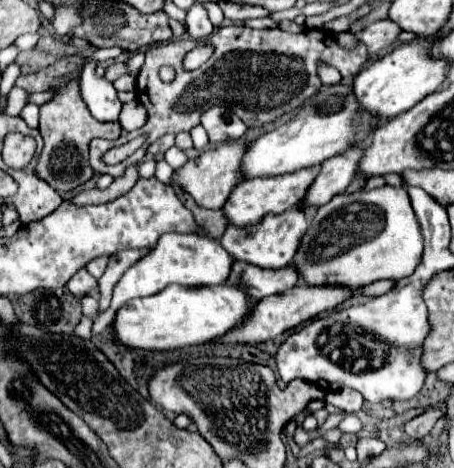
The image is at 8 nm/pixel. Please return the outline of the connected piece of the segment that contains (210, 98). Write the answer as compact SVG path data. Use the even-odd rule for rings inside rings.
M227 25L215 29L215 33L209 37L209 43L215 45L213 57L201 65L195 71L185 73L181 69L183 55L195 47L195 41L191 37L171 39L167 43L153 45L147 51L145 65L141 67L137 75L137 99L147 109L149 119L147 123L131 131L115 141L107 139L93 139L89 145L89 163L95 173L109 173L113 177L123 175L123 171L129 165L141 163L145 157L147 147L163 137L165 133L181 133L191 131L201 123L203 111L207 111L213 105L225 105L229 107L245 125L259 127L261 123L271 123L283 117L285 113L295 111L301 107L309 97L313 97L319 91L319 77L317 77L317 61L329 61L333 67L337 67L343 77L355 77L365 61L369 59L365 43L357 41L355 49L343 49L333 35L325 29L307 29L299 35L281 31L281 29L249 29L239 25ZM171 67L175 69L177 77L171 83L165 83L159 79L159 69ZM143 133L149 133L147 141L137 149L131 157L117 165L105 165L101 163L101 155L113 147L119 147Z

